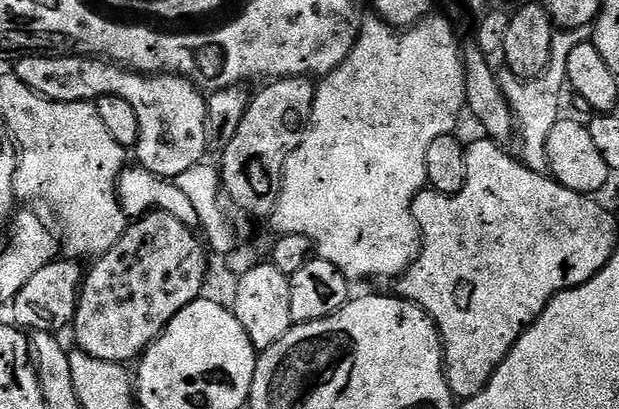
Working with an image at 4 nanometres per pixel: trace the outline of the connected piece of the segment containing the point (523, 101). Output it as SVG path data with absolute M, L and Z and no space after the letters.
M583 24L575 30L560 30L552 37L552 57L550 66L541 76L533 80L519 80L517 76L504 74L499 77L500 89L508 100L512 111L515 131L520 136L520 152L522 163L532 172L547 173L549 171L546 142L550 138L550 130L562 119L560 112L560 91L566 88L568 78L568 59L574 46L589 43L593 39L592 24Z

